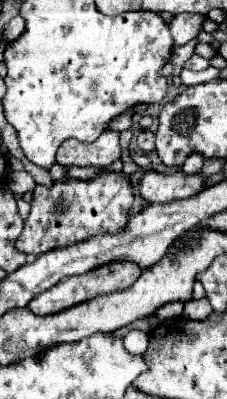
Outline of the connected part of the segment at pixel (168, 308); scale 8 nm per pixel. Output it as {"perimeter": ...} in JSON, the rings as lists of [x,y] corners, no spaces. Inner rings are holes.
{"perimeter":[[[170,302],[161,306],[161,308],[159,308],[155,314],[160,321],[167,321],[171,320],[171,318],[177,318],[177,316],[181,316],[183,309],[183,302]]]}

